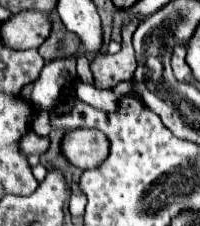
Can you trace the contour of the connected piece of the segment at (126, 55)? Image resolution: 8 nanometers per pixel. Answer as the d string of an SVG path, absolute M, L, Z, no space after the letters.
M137 16L125 23L122 29L122 44L119 54L99 54L91 62L93 72L93 84L101 90L111 90L123 80L131 80L137 62L135 62L135 51L132 46L132 35L144 16Z

